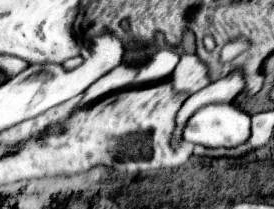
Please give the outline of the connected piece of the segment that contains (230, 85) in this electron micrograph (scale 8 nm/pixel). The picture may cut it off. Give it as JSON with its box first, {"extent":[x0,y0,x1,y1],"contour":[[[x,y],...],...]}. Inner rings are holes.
{"extent":[173,68,245,148],"contour":[[[237,68],[233,70],[231,74],[211,82],[209,86],[205,86],[203,90],[191,94],[183,106],[179,108],[177,112],[177,118],[175,118],[175,132],[173,132],[173,148],[177,148],[177,144],[183,142],[183,136],[181,136],[181,128],[185,126],[185,122],[189,120],[189,116],[193,116],[193,112],[197,112],[199,108],[207,106],[207,104],[233,104],[233,100],[245,90],[245,78],[243,78],[243,72]]]}

